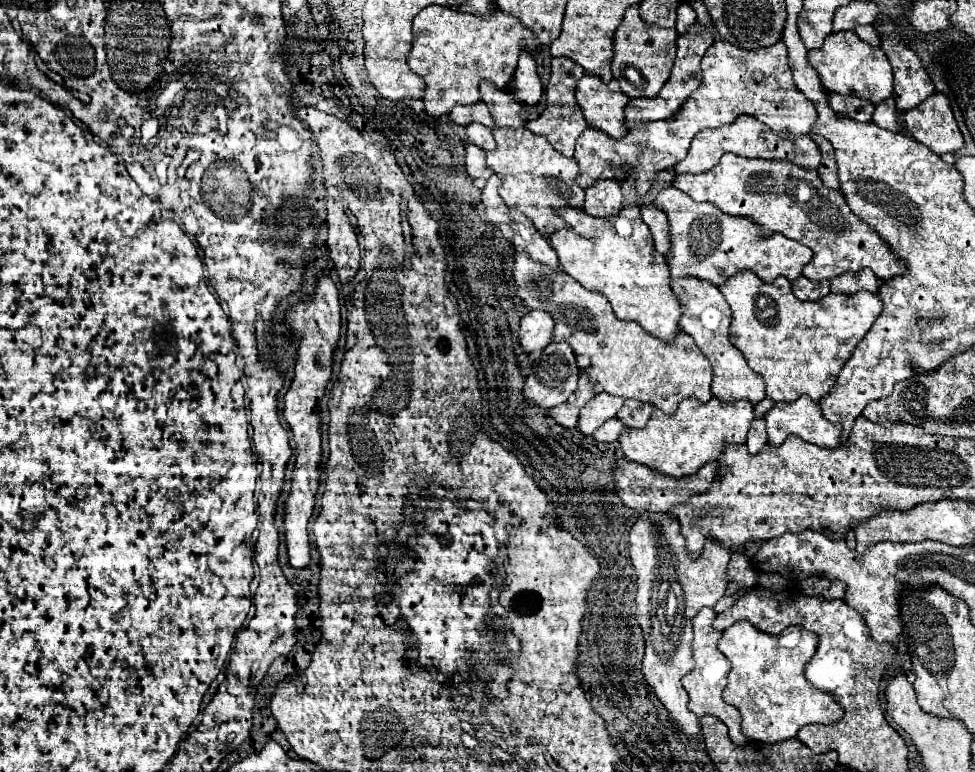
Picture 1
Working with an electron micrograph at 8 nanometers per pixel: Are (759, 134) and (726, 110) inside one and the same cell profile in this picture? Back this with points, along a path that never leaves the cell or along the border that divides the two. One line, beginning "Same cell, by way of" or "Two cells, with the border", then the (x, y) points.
Two cells, with the border (707, 130), (731, 124), (736, 121), (740, 114), (749, 114), (756, 118), (756, 120), (764, 122), (766, 126), (775, 130), (778, 134), (787, 134)

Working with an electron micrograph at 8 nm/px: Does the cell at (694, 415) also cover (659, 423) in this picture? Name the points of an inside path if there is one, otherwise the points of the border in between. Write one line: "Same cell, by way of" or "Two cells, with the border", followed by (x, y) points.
Same cell, by way of (679, 423)

